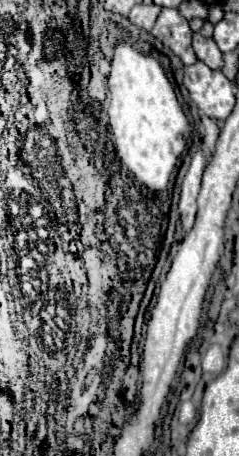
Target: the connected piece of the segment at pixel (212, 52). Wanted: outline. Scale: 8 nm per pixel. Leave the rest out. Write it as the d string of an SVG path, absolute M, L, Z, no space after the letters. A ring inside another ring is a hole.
M193 34L193 50L201 62L205 62L213 70L221 70L223 54L217 48L213 38L203 38L201 34Z

